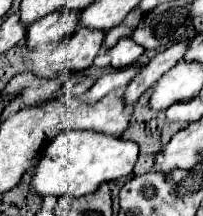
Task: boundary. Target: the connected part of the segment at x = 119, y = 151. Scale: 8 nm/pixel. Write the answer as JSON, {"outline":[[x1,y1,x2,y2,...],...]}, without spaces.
{"outline":[[63,131,45,149,35,167,31,191,37,195,89,195,103,181,127,177,137,163,137,143,97,131]]}

